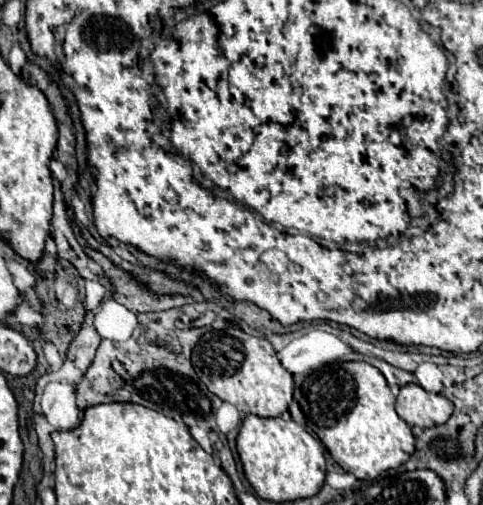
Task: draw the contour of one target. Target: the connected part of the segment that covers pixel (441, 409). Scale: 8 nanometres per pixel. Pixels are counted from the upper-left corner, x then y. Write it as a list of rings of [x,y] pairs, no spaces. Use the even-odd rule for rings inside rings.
[[[404,385],[396,397],[396,413],[410,425],[436,427],[442,425],[454,411],[450,399],[440,393],[428,393],[420,385]]]

